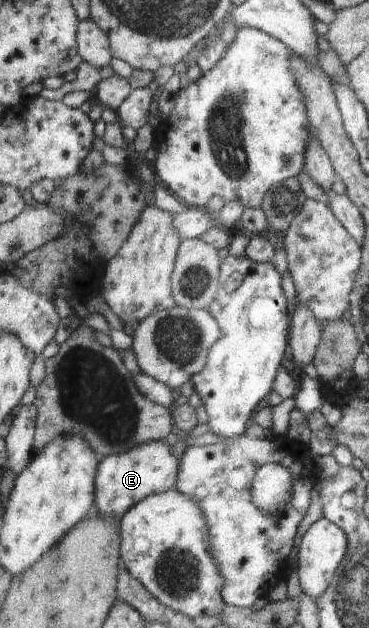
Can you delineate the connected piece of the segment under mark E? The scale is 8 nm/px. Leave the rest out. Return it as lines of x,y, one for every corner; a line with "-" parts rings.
163,441
142,443
122,455
112,455
100,462
97,477
97,500
95,511
106,517
122,519
144,499
156,493
177,489
182,469
182,456
174,455
172,446

